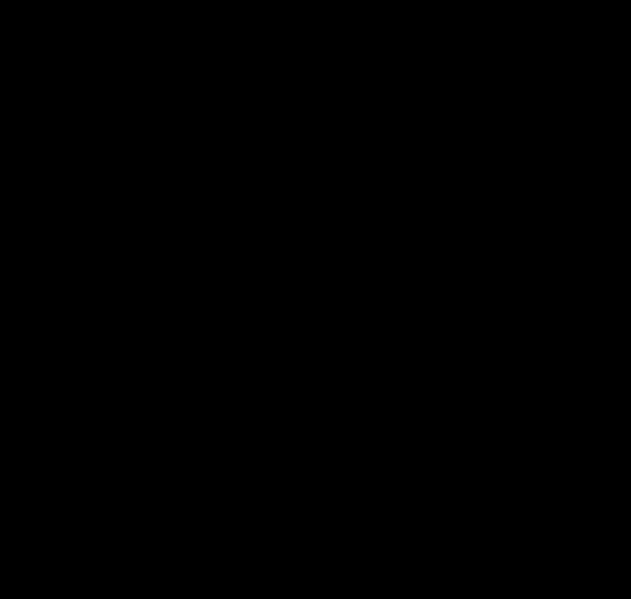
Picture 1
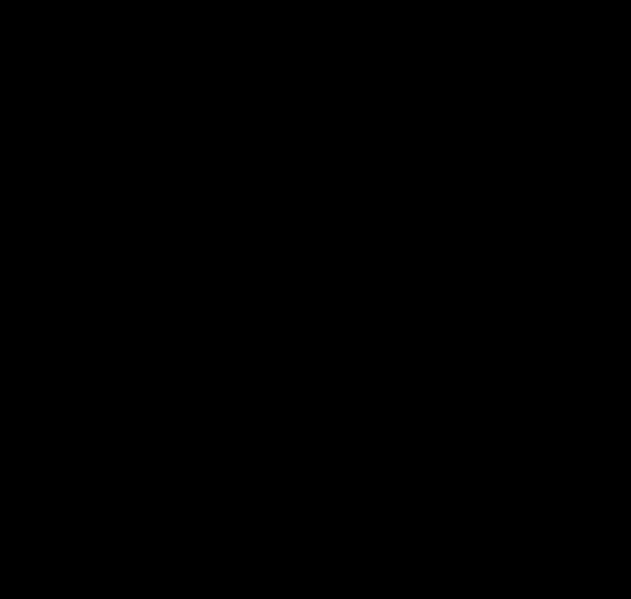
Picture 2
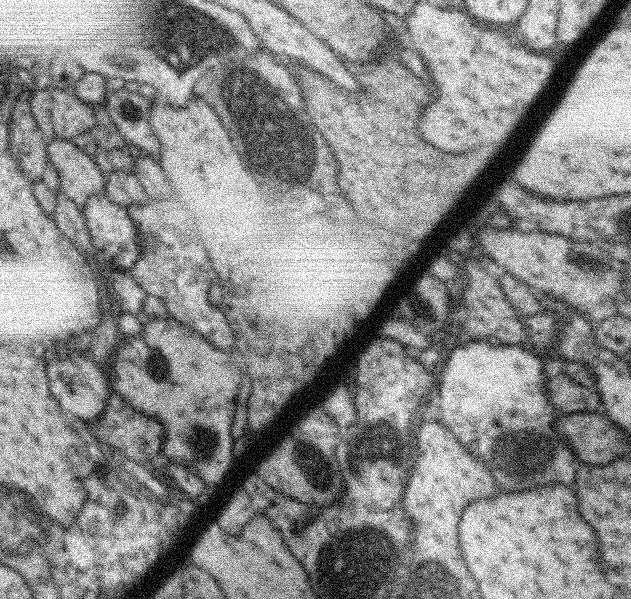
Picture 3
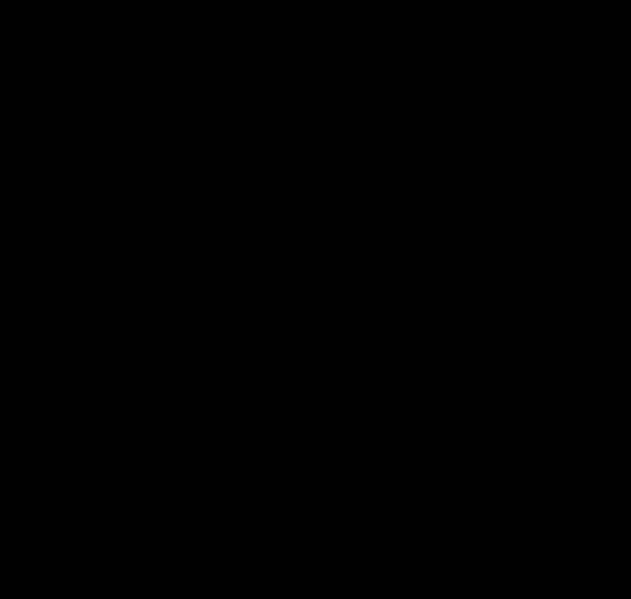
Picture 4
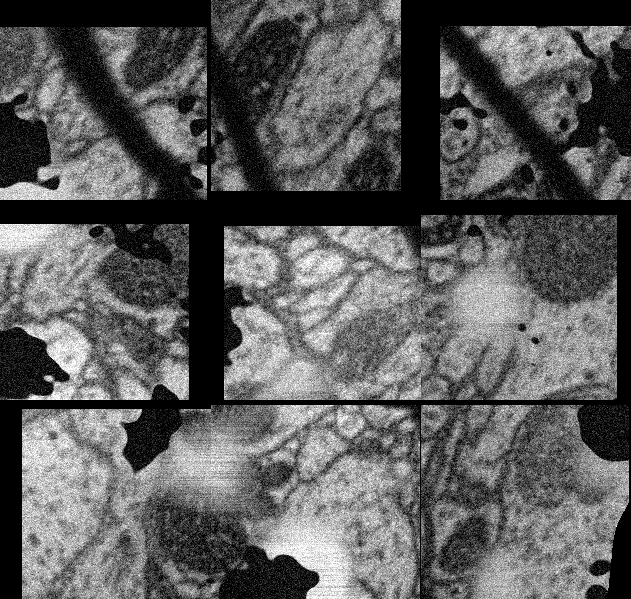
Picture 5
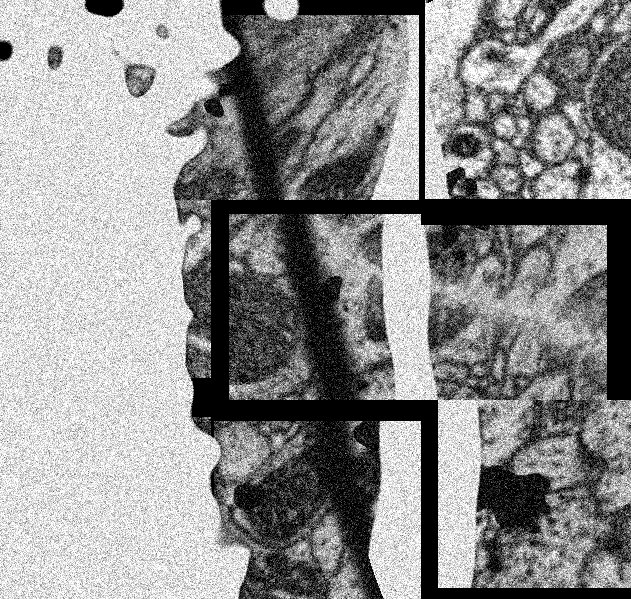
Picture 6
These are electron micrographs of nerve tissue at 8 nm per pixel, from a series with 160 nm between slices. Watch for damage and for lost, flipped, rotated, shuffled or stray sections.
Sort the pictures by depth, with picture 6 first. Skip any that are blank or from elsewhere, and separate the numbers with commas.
6, 5, 3

